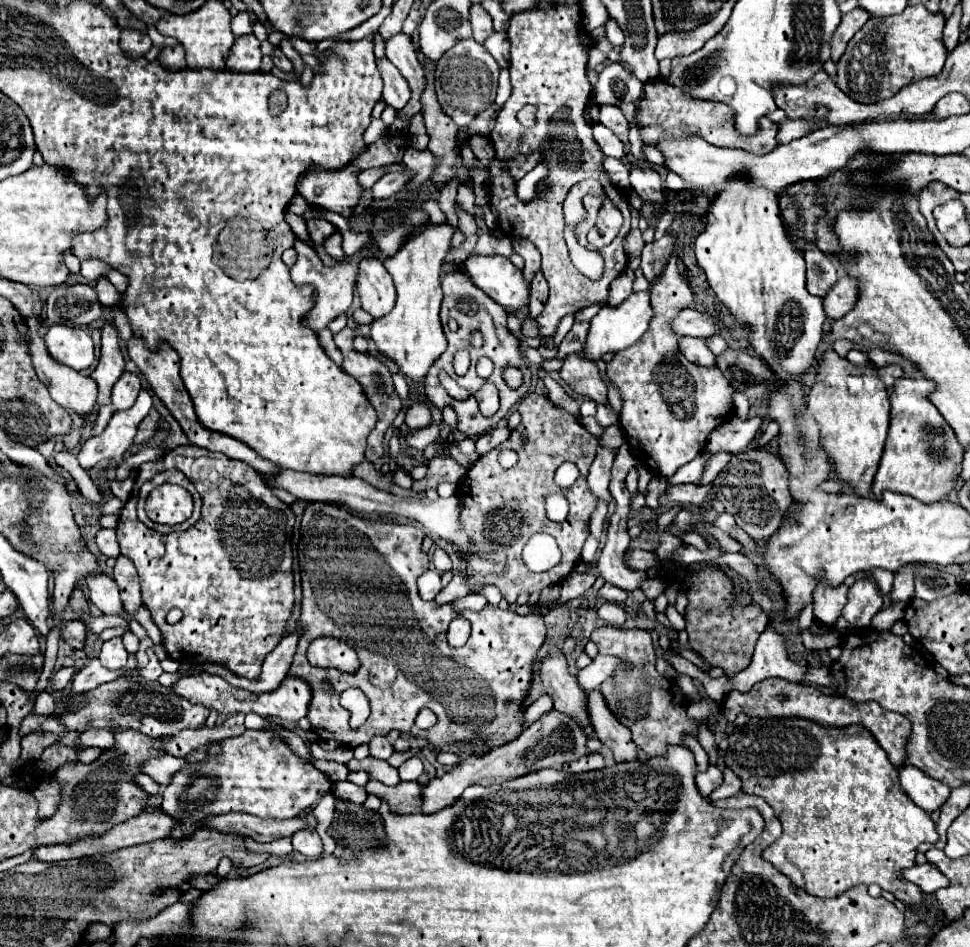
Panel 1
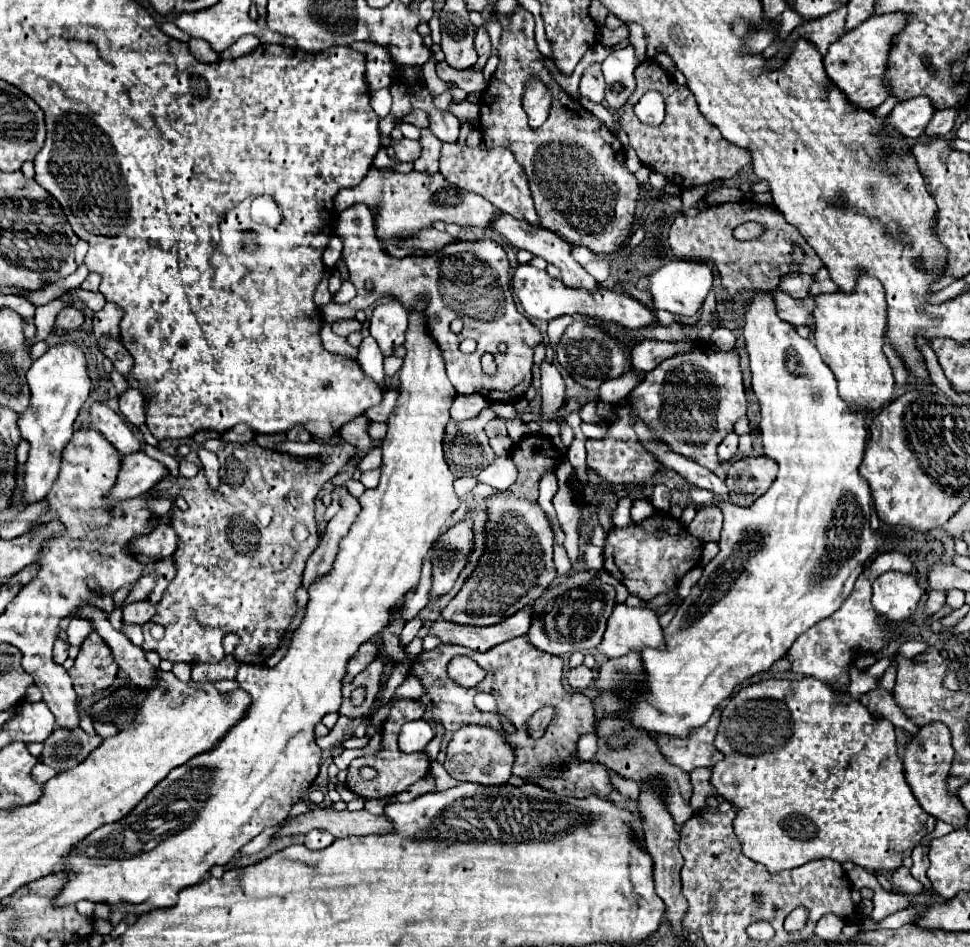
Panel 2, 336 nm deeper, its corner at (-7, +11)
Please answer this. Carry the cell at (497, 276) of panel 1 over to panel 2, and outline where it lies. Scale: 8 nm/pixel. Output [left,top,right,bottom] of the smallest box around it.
[513,266,655,330]

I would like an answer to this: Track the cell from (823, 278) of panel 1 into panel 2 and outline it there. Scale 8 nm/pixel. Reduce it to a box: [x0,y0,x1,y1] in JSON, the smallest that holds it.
[777,274,813,300]

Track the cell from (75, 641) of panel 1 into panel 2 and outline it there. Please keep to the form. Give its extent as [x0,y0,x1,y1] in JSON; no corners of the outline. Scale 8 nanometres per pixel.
[69,632,119,692]

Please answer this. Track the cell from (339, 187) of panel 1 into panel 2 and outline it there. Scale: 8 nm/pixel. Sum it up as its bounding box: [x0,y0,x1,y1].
[323,204,543,402]

